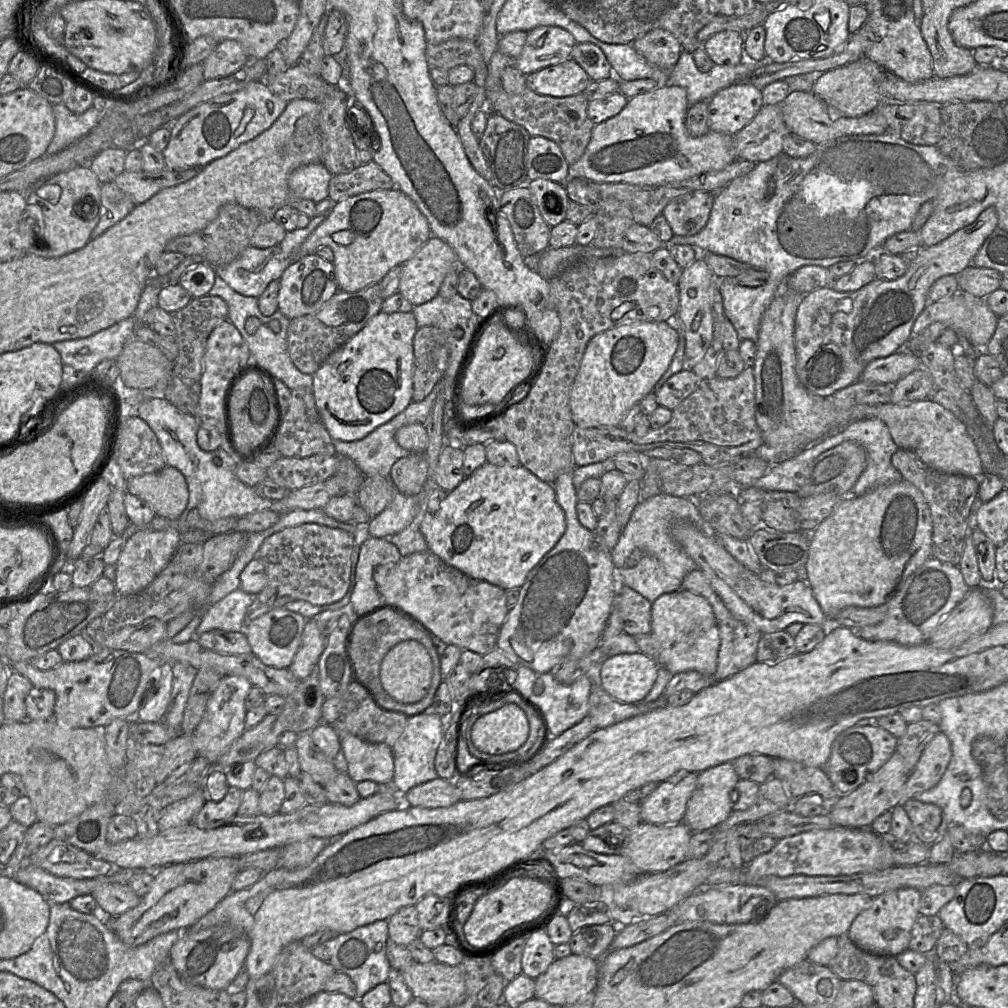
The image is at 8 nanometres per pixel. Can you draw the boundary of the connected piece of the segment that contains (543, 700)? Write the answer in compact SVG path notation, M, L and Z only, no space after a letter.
M518 665L516 672L517 678L512 685L541 708L552 736L559 736L588 715L591 682L586 674L581 675L572 684L565 685L555 679L553 672L538 673L524 665Z

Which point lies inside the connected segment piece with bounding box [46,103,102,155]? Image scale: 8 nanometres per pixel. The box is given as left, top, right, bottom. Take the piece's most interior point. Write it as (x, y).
(69, 127)

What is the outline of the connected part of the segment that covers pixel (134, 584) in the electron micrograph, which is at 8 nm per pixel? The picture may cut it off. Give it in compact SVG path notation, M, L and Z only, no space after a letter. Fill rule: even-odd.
M178 529L136 530L123 544L115 567L115 590L119 596L136 594L145 589L165 568L181 544Z

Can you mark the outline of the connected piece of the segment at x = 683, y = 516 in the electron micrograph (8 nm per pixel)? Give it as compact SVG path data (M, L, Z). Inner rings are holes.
M665 493L642 500L635 508L632 517L622 531L618 543L612 550L613 564L617 569L618 582L631 587L653 603L663 594L673 593L681 589L684 577L698 569L695 561L690 558L671 535L674 521L689 521L707 536L714 536L712 526L700 515L698 509L688 497L675 497ZM634 549L644 551L644 557L634 568L623 568L626 559Z

